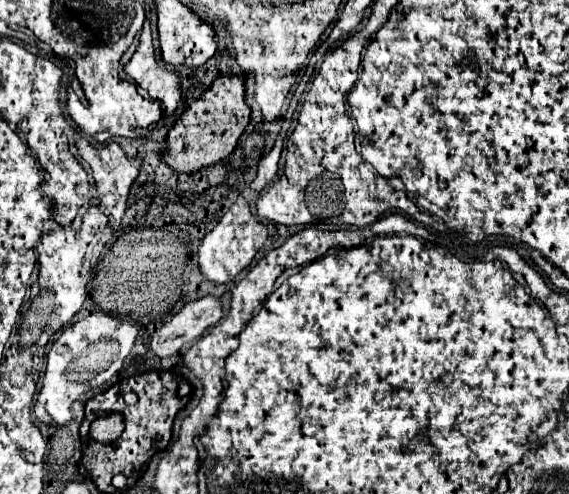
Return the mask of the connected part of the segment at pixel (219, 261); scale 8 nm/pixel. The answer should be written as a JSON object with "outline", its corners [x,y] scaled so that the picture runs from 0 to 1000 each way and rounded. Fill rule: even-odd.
{"outline":[[[409,413],[388,441],[388,449],[350,494],[346,514],[350,514],[353,555],[378,575],[406,571],[420,551],[427,551],[445,530],[448,514],[462,502],[466,486],[469,486],[469,462],[445,437],[438,413]]]}

